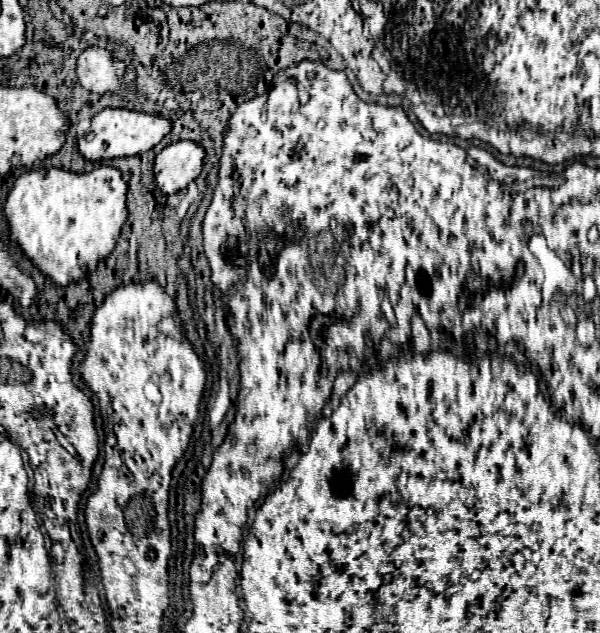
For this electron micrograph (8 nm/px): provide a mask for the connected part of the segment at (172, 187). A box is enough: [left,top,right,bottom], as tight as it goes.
[154,141,206,195]

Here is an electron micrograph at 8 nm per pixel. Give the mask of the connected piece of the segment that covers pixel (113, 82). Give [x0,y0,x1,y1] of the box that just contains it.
[76,45,126,95]

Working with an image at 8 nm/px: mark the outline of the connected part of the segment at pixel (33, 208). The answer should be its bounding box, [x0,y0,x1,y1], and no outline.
[4,165,128,285]

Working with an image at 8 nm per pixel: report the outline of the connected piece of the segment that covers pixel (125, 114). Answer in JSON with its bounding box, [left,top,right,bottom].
[78,109,172,161]

